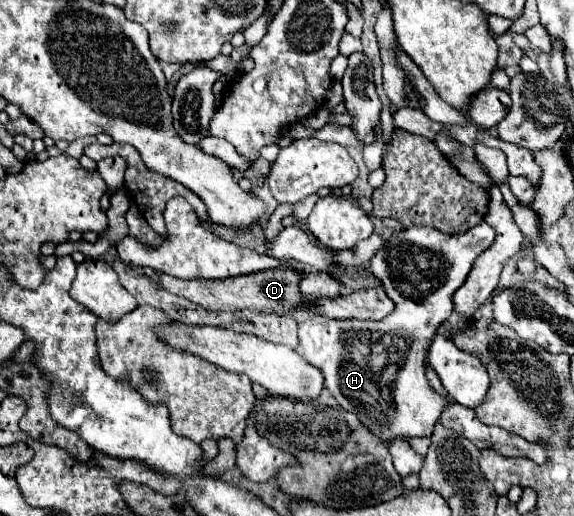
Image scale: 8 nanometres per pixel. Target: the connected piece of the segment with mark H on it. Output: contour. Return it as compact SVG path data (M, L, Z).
M481 220L477 226L463 234L443 234L431 226L411 226L389 238L385 238L383 246L369 260L371 272L383 282L385 290L397 290L397 308L395 314L387 316L381 322L365 322L365 320L331 320L325 316L311 316L299 322L299 340L303 348L303 356L307 362L319 366L325 374L325 386L339 402L339 406L347 412L355 412L359 422L369 428L377 438L385 444L395 440L409 440L415 436L429 436L433 432L433 424L439 420L441 412L447 408L447 398L437 394L425 376L427 352L433 336L439 326L453 312L453 294L463 286L467 274L473 268L483 250L487 250L495 240L495 230Z

